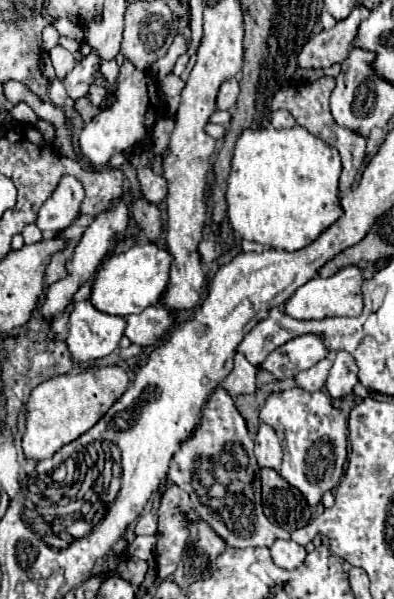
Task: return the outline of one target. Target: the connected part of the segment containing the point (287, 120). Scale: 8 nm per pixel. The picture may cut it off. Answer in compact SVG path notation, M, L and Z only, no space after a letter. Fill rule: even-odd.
M277 110L277 112L273 112L271 124L273 124L273 128L293 128L295 118L287 110Z

